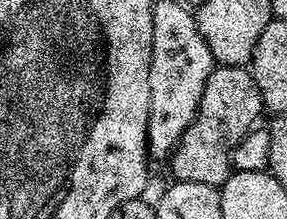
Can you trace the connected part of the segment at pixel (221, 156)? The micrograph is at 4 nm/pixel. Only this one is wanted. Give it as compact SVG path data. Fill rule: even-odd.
M237 65L215 67L204 87L196 119L188 131L184 131L181 141L168 158L174 172L173 180L208 183L215 187L223 185L232 172L232 151L259 124L261 113L264 113L264 106L253 72Z

